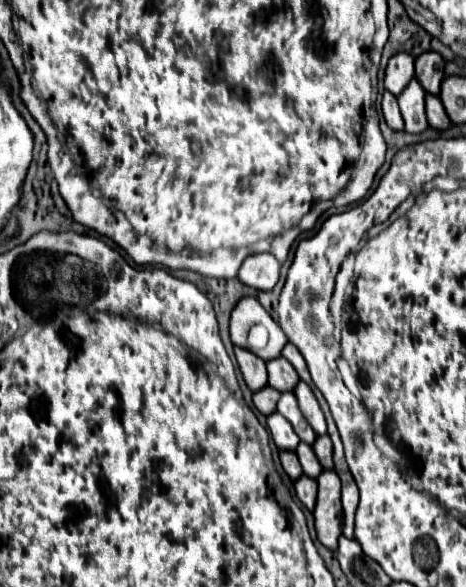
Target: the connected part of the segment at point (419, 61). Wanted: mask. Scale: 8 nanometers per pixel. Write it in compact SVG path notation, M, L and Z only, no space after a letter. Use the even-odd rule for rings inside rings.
M423 52L415 58L415 78L421 80L421 86L429 94L439 94L441 80L445 78L445 60L437 52Z

